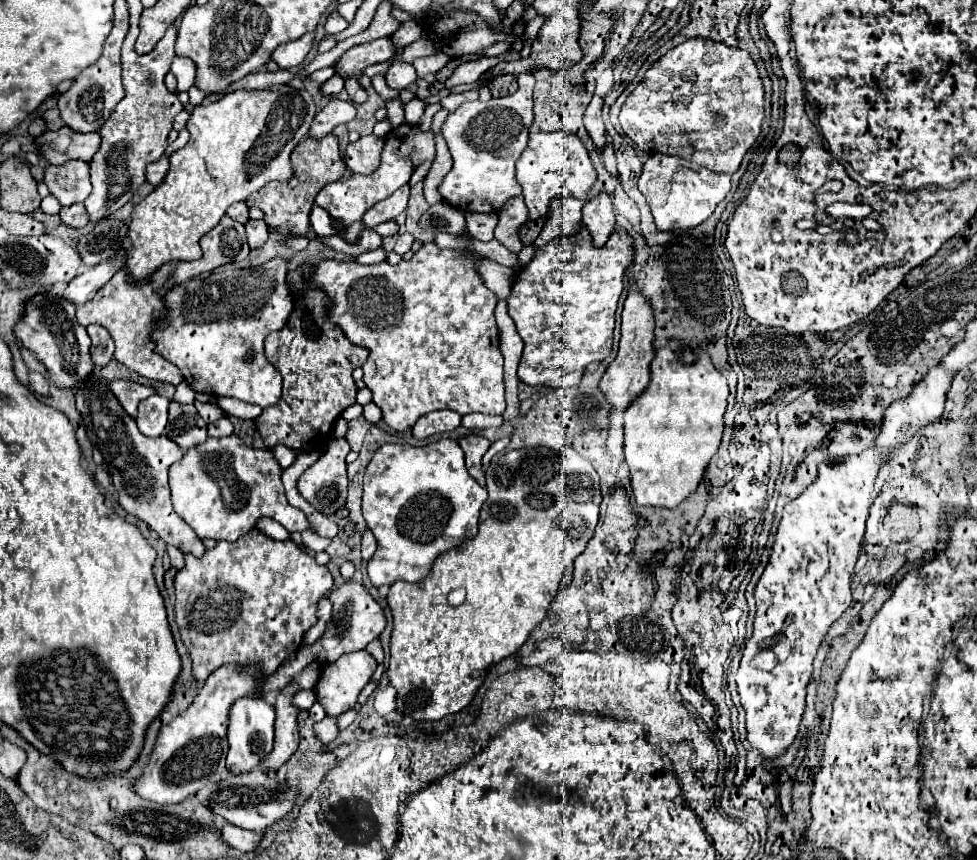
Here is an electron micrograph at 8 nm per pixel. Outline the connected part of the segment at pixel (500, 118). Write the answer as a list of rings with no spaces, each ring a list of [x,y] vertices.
[[[522,73],[518,75],[518,91],[510,97],[490,99],[488,103],[472,101],[460,105],[454,113],[448,115],[448,119],[442,125],[442,137],[448,143],[448,149],[452,153],[454,165],[450,173],[442,179],[442,185],[438,185],[438,193],[444,203],[460,209],[462,213],[498,213],[512,197],[522,195],[522,187],[518,185],[514,177],[514,163],[518,161],[520,153],[526,147],[528,141],[528,129],[532,125],[532,89],[534,89],[534,75]]]

